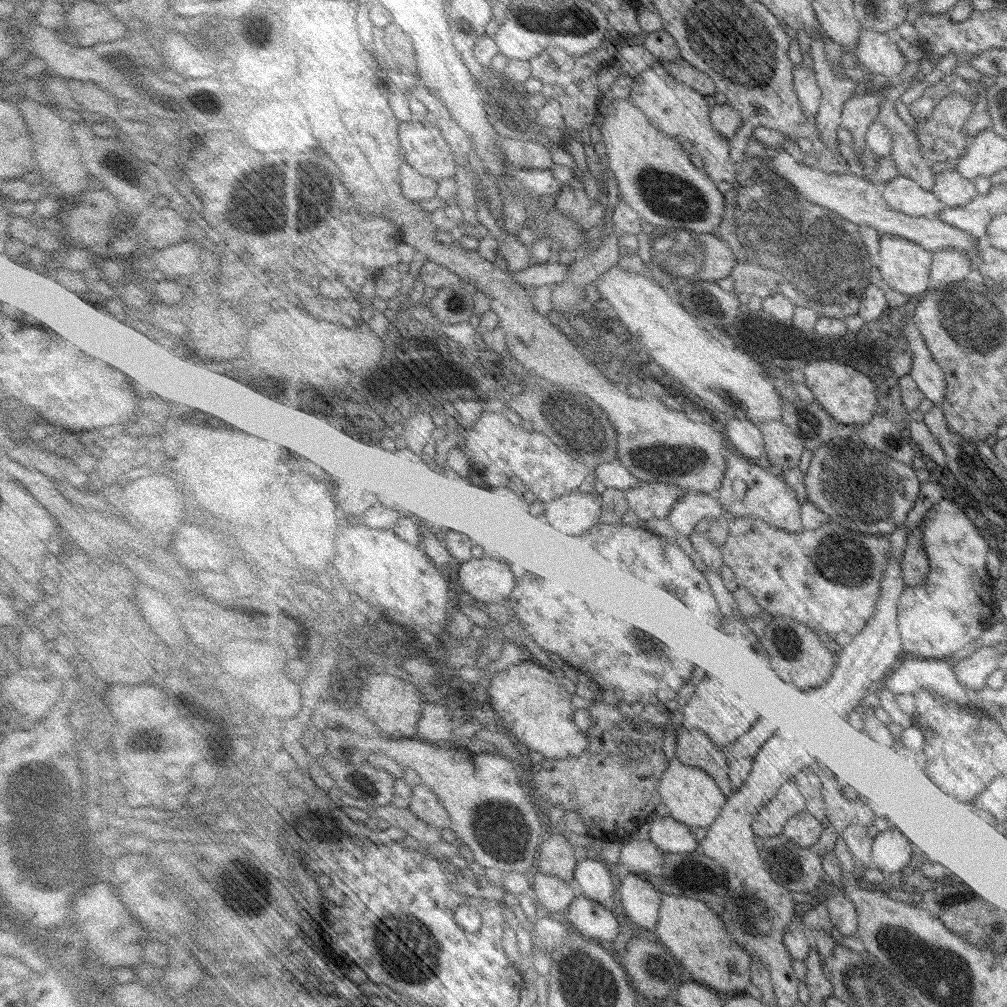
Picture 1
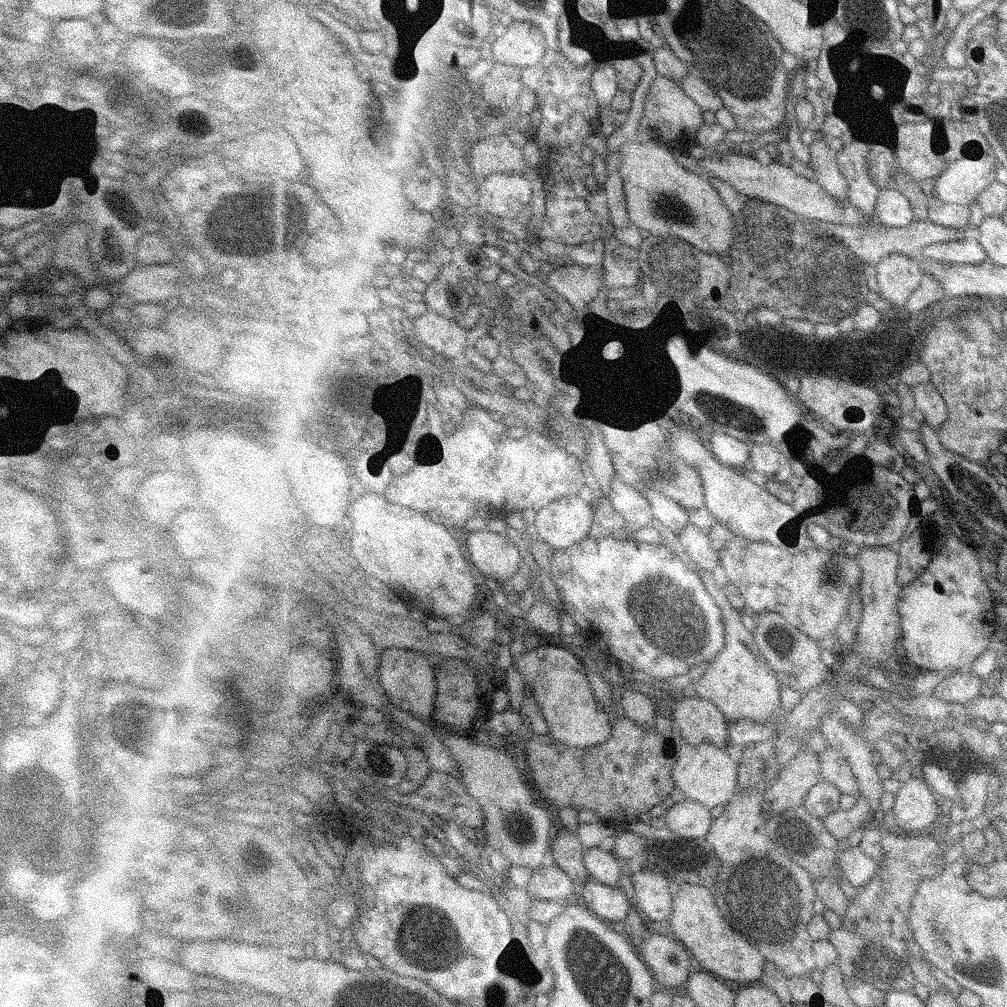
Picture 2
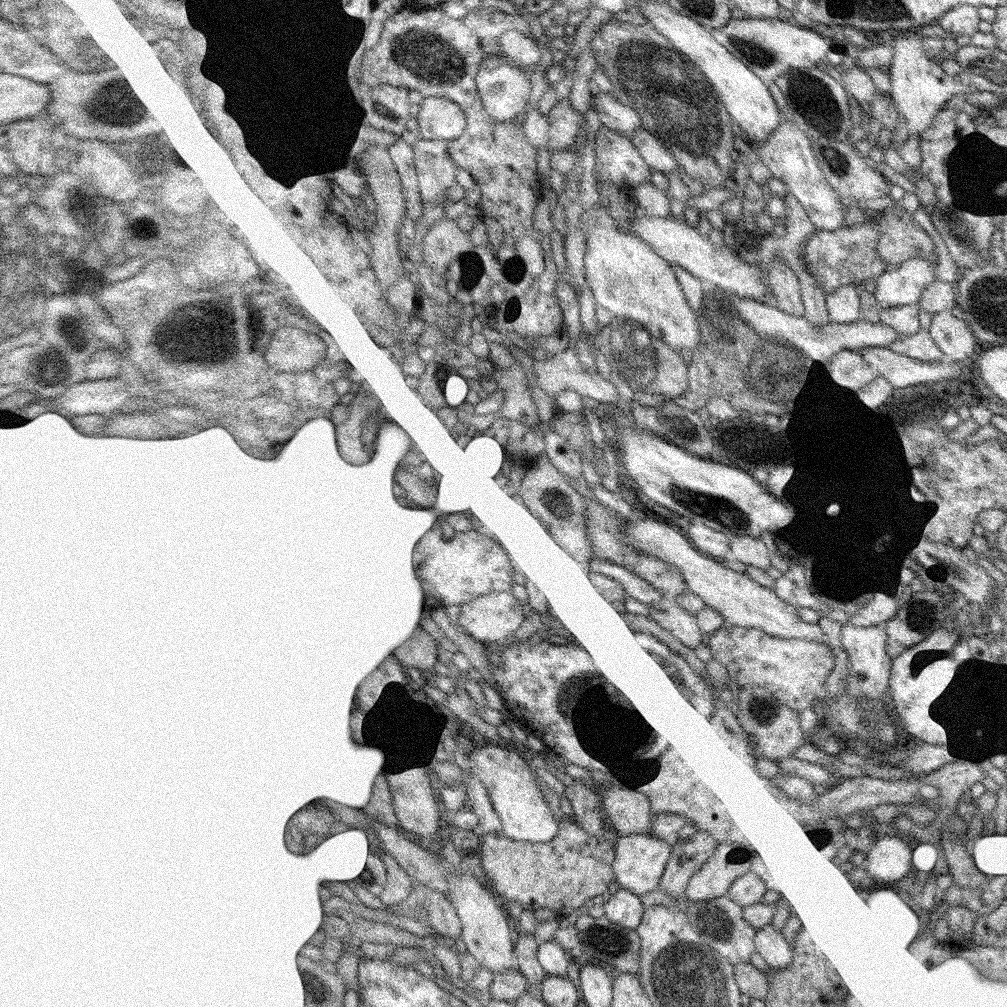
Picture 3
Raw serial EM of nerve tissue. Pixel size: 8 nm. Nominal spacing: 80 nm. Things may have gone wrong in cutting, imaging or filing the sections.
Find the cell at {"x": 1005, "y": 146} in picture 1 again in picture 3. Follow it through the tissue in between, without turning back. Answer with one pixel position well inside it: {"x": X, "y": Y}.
{"x": 901, "y": 287}

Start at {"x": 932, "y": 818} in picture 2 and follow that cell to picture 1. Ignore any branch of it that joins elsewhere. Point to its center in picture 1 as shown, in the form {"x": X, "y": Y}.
{"x": 893, "y": 849}

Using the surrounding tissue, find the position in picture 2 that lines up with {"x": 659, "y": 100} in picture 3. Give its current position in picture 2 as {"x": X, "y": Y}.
{"x": 717, "y": 52}

